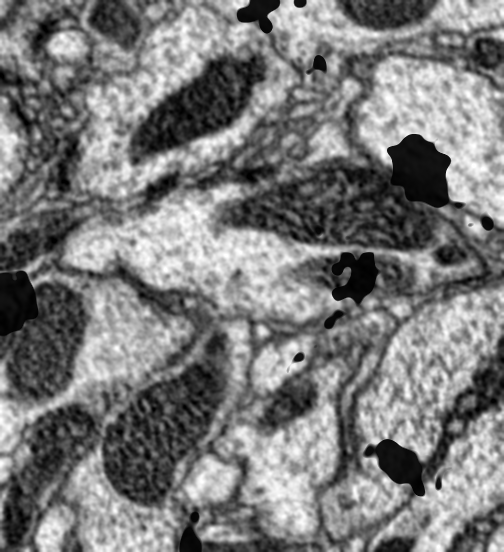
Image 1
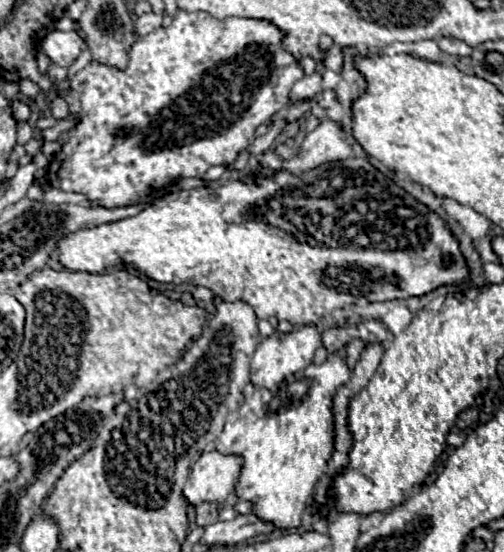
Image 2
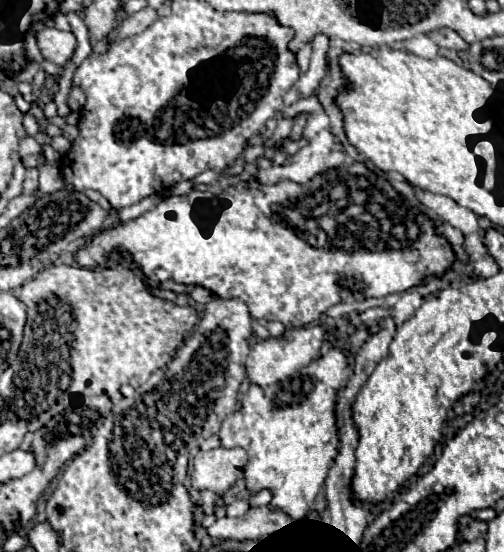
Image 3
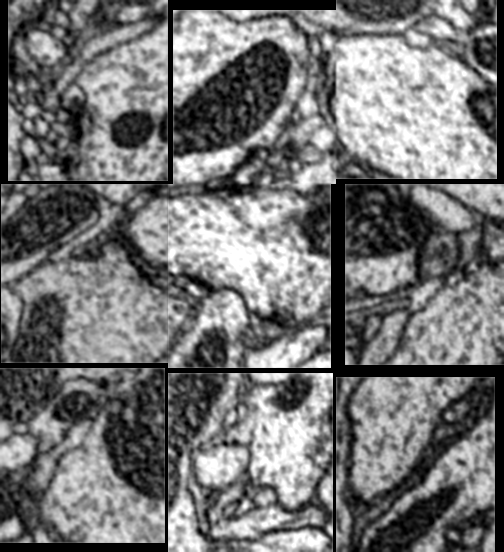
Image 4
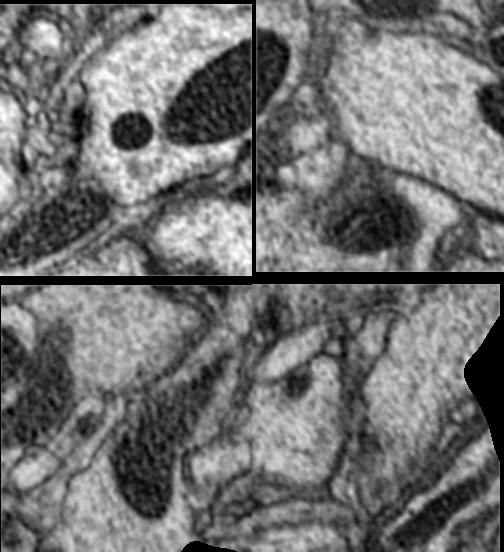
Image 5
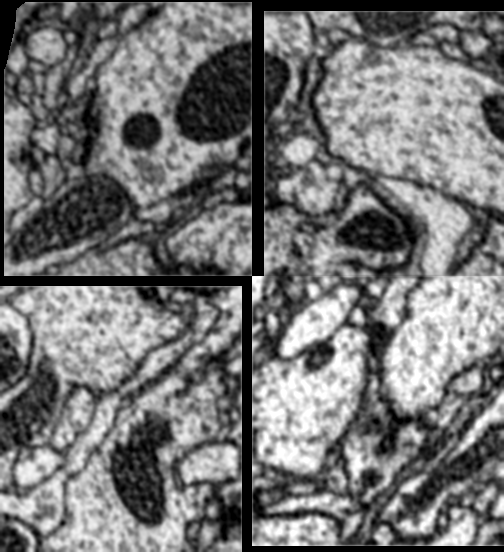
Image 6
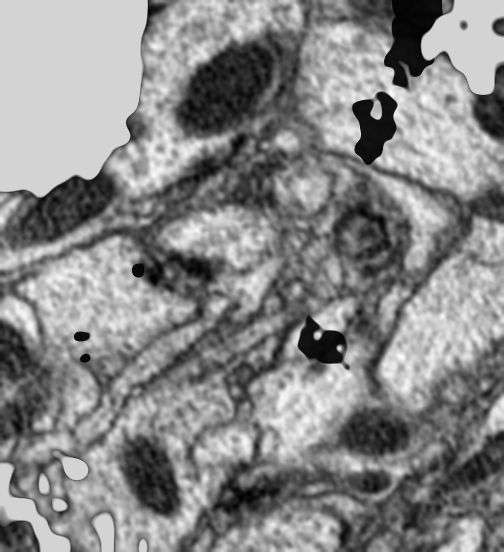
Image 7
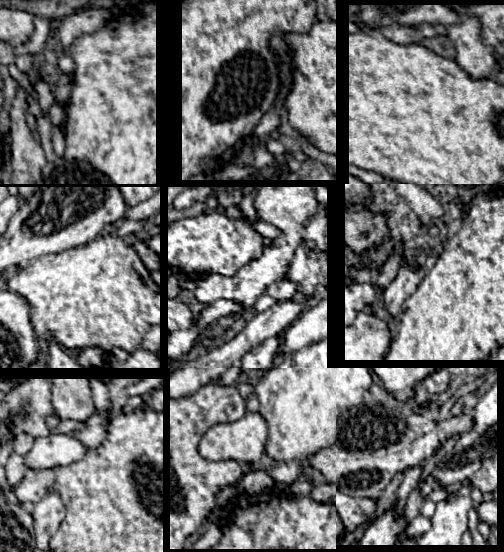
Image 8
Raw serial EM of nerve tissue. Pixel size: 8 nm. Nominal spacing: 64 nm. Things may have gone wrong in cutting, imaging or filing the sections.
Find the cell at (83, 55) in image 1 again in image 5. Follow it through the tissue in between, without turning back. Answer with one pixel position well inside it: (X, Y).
(46, 39)

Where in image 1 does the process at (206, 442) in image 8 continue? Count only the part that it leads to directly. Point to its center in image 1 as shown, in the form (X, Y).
(212, 482)

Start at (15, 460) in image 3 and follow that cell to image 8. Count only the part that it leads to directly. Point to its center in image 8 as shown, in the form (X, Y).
(57, 451)

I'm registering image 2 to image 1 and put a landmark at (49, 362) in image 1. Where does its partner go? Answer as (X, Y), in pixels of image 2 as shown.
(59, 365)

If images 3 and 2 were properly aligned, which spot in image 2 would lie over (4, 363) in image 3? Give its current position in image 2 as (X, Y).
(9, 360)

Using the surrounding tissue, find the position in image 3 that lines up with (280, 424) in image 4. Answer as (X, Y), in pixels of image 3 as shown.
(285, 419)

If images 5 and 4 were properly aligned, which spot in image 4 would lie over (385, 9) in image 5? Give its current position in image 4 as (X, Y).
(368, 8)

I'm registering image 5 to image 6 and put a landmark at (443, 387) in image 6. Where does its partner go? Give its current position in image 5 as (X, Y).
(435, 413)

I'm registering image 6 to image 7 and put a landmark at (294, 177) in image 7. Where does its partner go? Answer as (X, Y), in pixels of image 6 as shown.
(300, 186)

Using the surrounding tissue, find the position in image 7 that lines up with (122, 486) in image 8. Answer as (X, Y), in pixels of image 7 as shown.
(124, 476)

